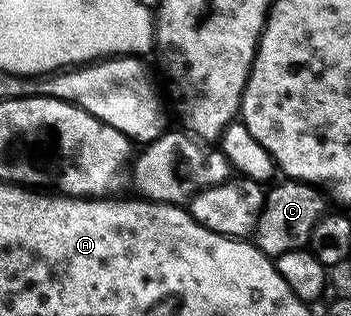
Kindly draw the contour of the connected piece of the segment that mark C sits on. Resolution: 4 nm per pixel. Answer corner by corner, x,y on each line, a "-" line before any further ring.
288,177
280,181
282,183
274,182
265,191
265,204
251,236
251,242
270,257
308,248
311,229
315,229
315,221
319,221
319,217
327,211
326,196
314,184
302,183
300,179

